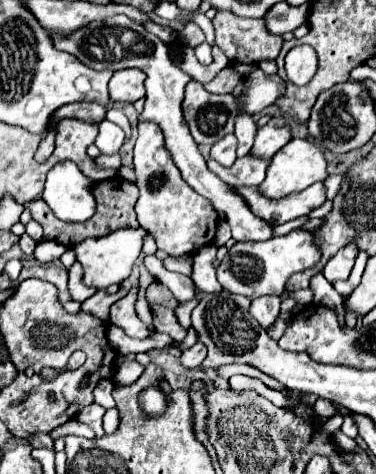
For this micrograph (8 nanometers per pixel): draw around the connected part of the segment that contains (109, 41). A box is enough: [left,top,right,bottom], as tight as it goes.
[52,16,274,240]

